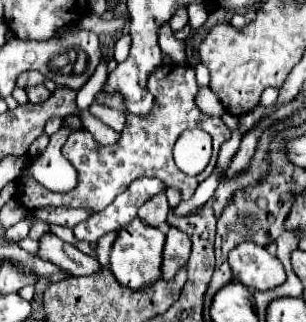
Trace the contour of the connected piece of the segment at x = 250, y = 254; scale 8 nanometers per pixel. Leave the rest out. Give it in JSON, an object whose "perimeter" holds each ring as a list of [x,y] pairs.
{"perimeter":[[[242,243],[230,253],[230,265],[238,283],[256,289],[268,291],[284,283],[284,267],[266,247],[254,243]]]}

